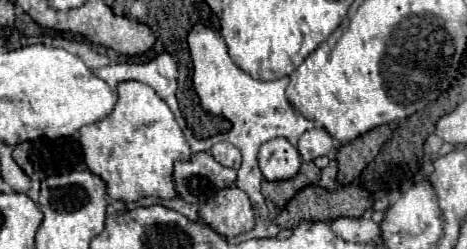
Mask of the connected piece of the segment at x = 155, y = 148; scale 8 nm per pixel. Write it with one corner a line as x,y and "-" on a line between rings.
129,80
129,82
117,84
115,90
117,90
117,104
115,104
113,112
109,116
105,116
105,120
87,124
79,130
79,142
83,148
87,168
93,174
103,178
103,182
107,186
107,194
113,200
137,202
143,196
159,196
159,198
177,196
175,188
173,188
175,186
173,184
173,164
177,160
189,160
191,148
185,142
183,130
177,126
173,112
169,110
165,100
161,100
157,96
157,92
153,88
149,88
147,84

